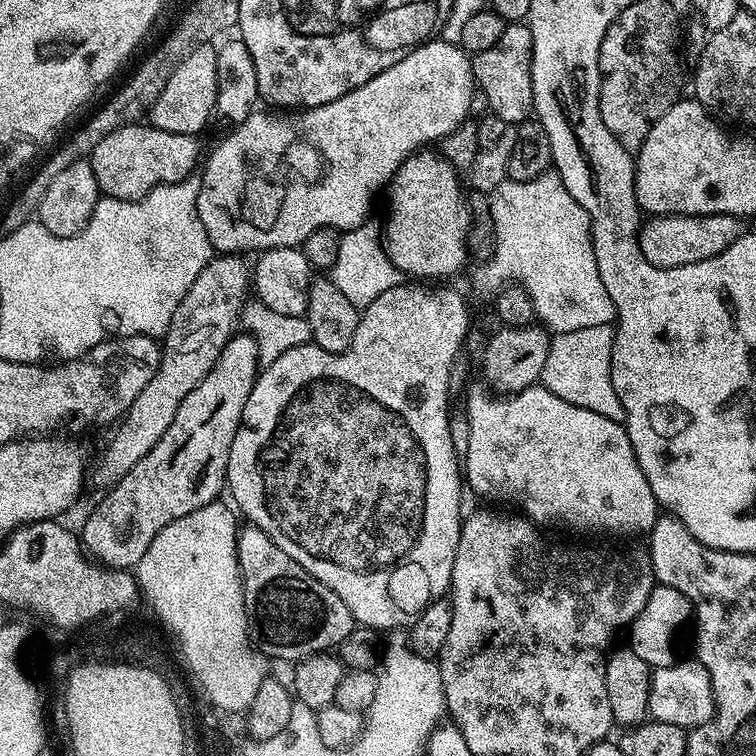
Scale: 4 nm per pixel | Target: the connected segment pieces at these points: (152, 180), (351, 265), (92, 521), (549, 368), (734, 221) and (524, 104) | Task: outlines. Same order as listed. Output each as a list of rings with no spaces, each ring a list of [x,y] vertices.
[[[147,122],[127,124],[114,130],[114,134],[106,134],[106,138],[94,146],[90,157],[94,178],[104,196],[140,200],[159,184],[178,184],[197,171],[202,160],[198,141],[196,136],[158,130]]]
[[[369,218],[341,235],[338,261],[330,270],[330,278],[359,310],[368,308],[378,295],[401,283],[402,274],[393,266],[384,250],[382,224],[379,219],[376,221],[375,218]]]
[[[234,334],[228,339],[210,374],[206,374],[206,378],[202,378],[202,382],[198,382],[198,386],[194,386],[186,398],[182,398],[182,406],[178,406],[174,422],[170,422],[166,434],[158,438],[154,450],[150,450],[142,462],[138,462],[119,482],[107,489],[106,494],[101,495],[104,497],[100,505],[89,514],[82,531],[82,543],[97,561],[110,568],[135,569],[150,542],[154,542],[154,538],[158,538],[158,534],[170,526],[170,522],[189,519],[202,510],[202,506],[217,503],[219,496],[216,495],[226,488],[230,446],[234,446],[234,434],[238,434],[242,410],[246,410],[246,398],[250,398],[259,364],[259,348],[249,335]]]
[[[612,324],[555,333],[548,342],[546,366],[542,366],[539,383],[550,394],[558,394],[562,402],[570,402],[570,406],[582,406],[582,410],[594,410],[594,414],[602,414],[604,418],[623,421],[622,401],[610,378],[615,337]]]
[[[710,214],[709,216],[652,216],[638,232],[640,253],[650,262],[650,266],[659,268],[677,268],[714,258],[726,250],[726,246],[743,236],[745,221],[739,216]]]
[[[505,23],[502,38],[490,46],[490,50],[482,50],[471,57],[472,79],[475,87],[484,95],[489,104],[491,115],[504,120],[505,125],[515,126],[533,115],[532,99],[532,32],[527,23]]]

